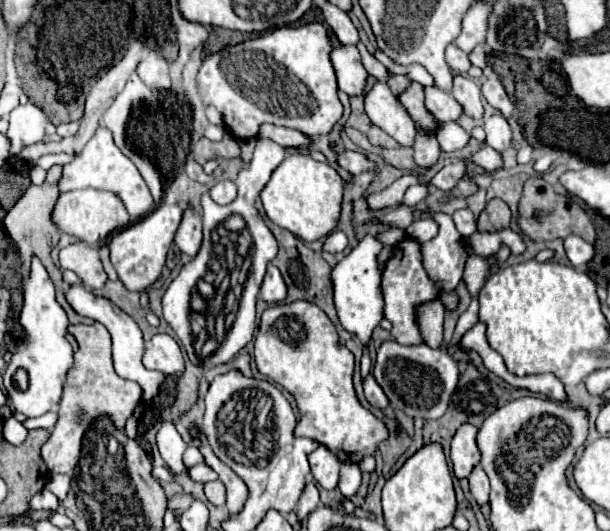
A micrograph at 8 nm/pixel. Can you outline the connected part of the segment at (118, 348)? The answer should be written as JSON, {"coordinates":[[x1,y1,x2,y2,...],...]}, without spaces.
{"coordinates":[[70,286,70,290,66,292,66,300,74,308,74,312,78,312,80,316,88,316,88,318,92,318,92,320,106,326,106,330,112,336,112,356,114,356,116,374,122,376,122,378,128,378,128,380,136,380,144,390,144,400,152,400,154,396,158,396,158,390,160,390,160,386,164,382,164,374,144,368,144,364,142,364,144,338,142,338,142,330,138,328,138,324,126,312,122,312,118,306,114,306,110,300,94,296,84,286]]}

